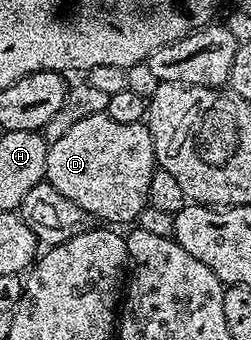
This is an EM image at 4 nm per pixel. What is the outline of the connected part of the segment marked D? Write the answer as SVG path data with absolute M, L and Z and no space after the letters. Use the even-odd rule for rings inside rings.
M94 114L49 144L44 180L82 210L90 210L97 221L108 226L131 225L139 221L141 210L149 207L150 178L157 167L147 123L127 125L106 114Z

